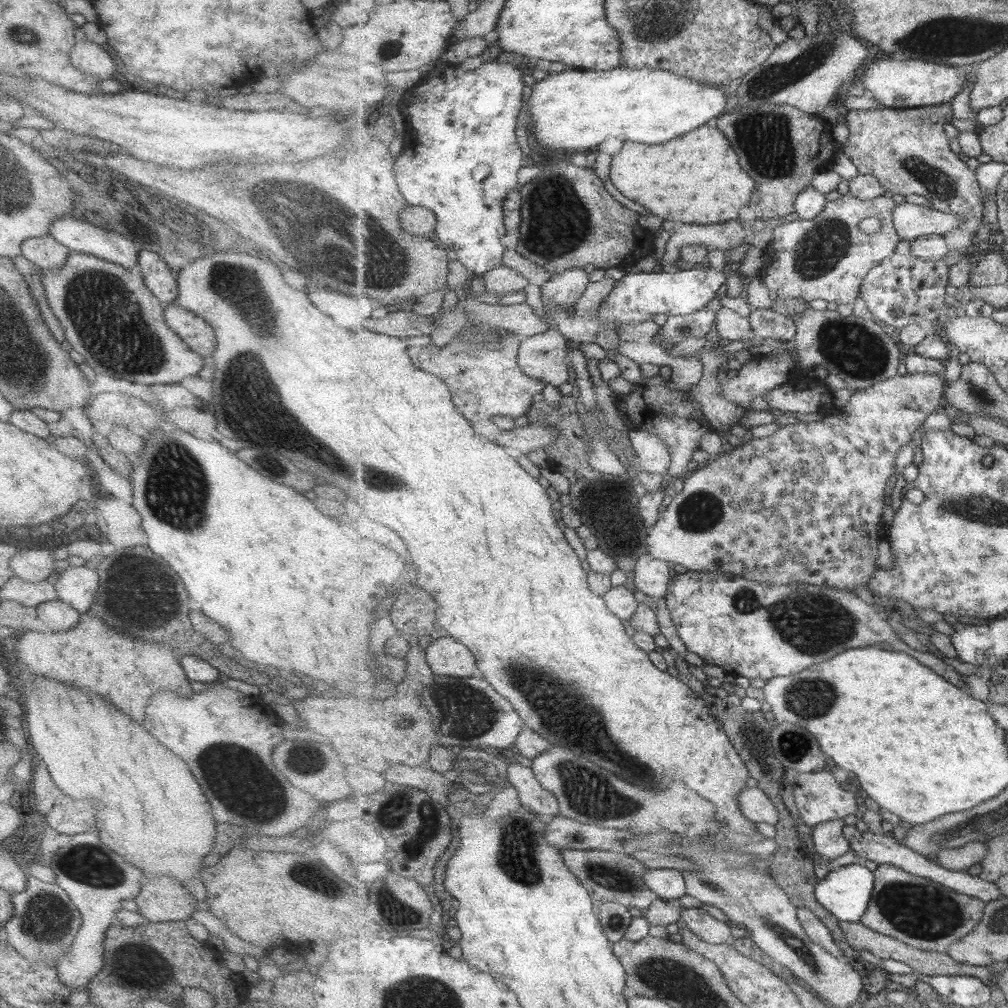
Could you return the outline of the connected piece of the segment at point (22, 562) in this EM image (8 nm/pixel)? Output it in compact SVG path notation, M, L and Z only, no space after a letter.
M20 549L9 559L7 566L16 578L27 583L42 582L53 573L55 559L52 555L53 552L44 549Z

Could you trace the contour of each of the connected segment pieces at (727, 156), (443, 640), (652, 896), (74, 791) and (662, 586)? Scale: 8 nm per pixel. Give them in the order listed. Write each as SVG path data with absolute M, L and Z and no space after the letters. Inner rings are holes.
M703 126L687 136L675 138L667 144L649 146L647 144L624 142L624 147L612 160L610 180L612 184L628 199L648 208L661 221L674 224L715 225L739 219L743 207L749 207L757 195L755 180L739 166L739 156L731 148L731 142L719 128Z
M448 635L436 638L429 645L427 658L436 676L471 678L481 672L471 649Z
M562 850L563 860L570 871L579 877L579 880L590 892L591 898L597 903L615 902L627 907L635 906L645 912L654 900L659 899L658 893L653 892L644 883L643 875L649 868L639 862L632 855L611 851L596 850Z
M19 674L16 682L19 687L19 692L23 692L24 695L27 694L27 702L24 704L24 710L27 710L27 712L23 712L25 718L22 717L22 719L26 721L27 732L29 732L27 742L30 751L33 755L37 752L37 756L39 756L41 762L45 764L49 776L53 776L53 778L51 778L53 784L55 784L61 792L65 792L71 800L85 800L85 798L89 800L89 798L93 798L95 802L99 802L97 812L95 812L95 818L97 818L97 820L93 822L93 826L95 826L95 830L97 830L97 834L99 834L99 840L101 840L109 850L113 850L113 852L117 852L119 856L123 856L123 860L125 860L127 864L138 868L146 876L160 876L160 874L162 874L162 876L170 876L175 880L179 880L183 884L196 876L201 877L203 868L205 867L203 858L211 852L214 846L216 822L213 818L211 808L209 808L209 804L207 804L207 798L203 796L199 784L193 780L193 776L191 776L191 772L187 770L187 766L183 764L183 760L179 760L179 758L177 758L175 754L171 754L169 750L161 748L161 744L157 744L141 726L137 726L135 722L131 722L127 716L119 714L111 704L107 704L105 700L101 700L101 698L97 698L97 696L89 696L89 694L85 694L85 692L81 692L81 690L73 690L73 688L67 690L67 688L65 688L66 685L62 684L62 682L57 682L50 678L43 678L42 676L34 676L32 680L28 680L28 678L24 678L22 674ZM33 690L37 692L37 696L31 694Z
M646 554L635 566L635 589L653 599L663 599L673 578L671 564Z

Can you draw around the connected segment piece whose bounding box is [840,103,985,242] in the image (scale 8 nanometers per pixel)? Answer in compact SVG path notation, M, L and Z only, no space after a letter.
M951 104L929 106L911 109L871 108L871 110L849 110L844 119L850 129L849 140L843 152L856 166L860 174L871 174L892 194L909 196L918 194L925 196L933 203L933 208L945 212L959 214L965 218L965 223L959 227L961 231L970 234L971 242L977 236L981 224L985 224L984 201L982 185L979 184L977 172L965 161L961 160L949 148L949 136L945 134L945 126L954 124L954 112Z

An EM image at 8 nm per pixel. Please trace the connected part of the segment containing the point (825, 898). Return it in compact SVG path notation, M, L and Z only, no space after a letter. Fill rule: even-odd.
M853 863L831 869L829 876L815 887L817 900L840 921L859 923L870 905L876 878L874 872L864 865Z

